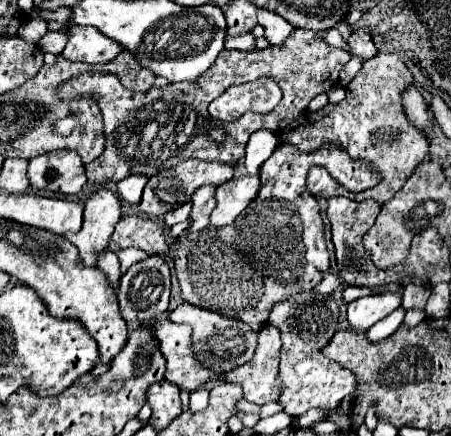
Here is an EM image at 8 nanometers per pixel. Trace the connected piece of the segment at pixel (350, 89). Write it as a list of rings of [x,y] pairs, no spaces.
[[[377,53],[375,57],[367,59],[361,67],[361,71],[351,79],[351,83],[345,87],[347,97],[339,103],[325,105],[323,109],[315,111],[315,119],[311,111],[303,111],[299,119],[295,119],[287,129],[279,133],[281,145],[295,145],[303,153],[315,153],[321,149],[321,145],[335,145],[351,159],[365,159],[369,161],[371,169],[381,175],[381,181],[361,193],[353,193],[345,187],[341,187],[325,167],[311,167],[307,175],[307,187],[313,195],[319,197],[333,197],[333,195],[345,195],[355,201],[363,199],[375,199],[377,203],[389,201],[411,177],[415,167],[425,159],[429,151],[427,137],[415,129],[401,107],[399,93],[413,81],[411,71],[399,61],[399,57]]]

